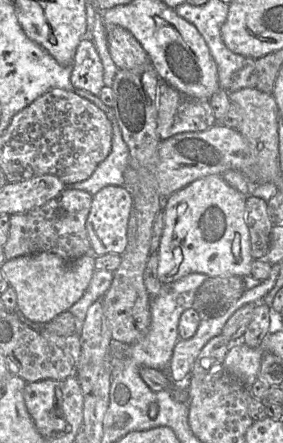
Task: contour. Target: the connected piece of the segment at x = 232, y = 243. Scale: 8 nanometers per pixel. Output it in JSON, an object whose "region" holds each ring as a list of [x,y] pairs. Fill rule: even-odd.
{"region":[[[209,175],[174,192],[163,203],[164,228],[157,249],[157,274],[162,285],[174,282],[190,273],[200,273],[208,277],[251,275],[253,258],[251,255],[249,230],[245,223],[245,195],[232,188],[222,175]]]}

